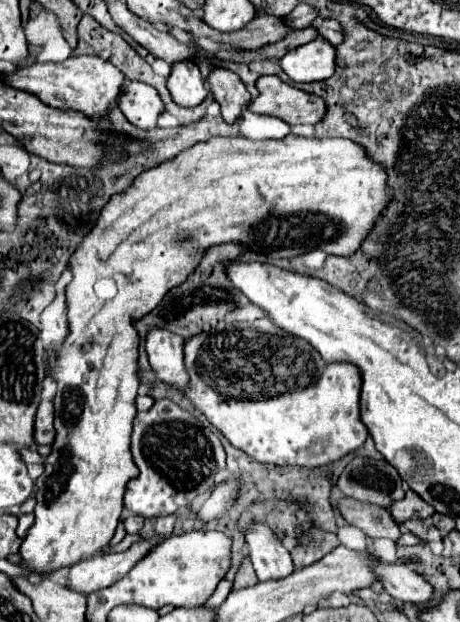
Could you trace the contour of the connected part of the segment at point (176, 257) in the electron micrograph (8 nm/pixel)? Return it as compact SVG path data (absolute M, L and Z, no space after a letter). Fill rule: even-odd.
M293 134L281 140L257 142L247 138L209 138L157 168L145 170L125 192L113 194L91 232L69 258L73 274L73 280L65 286L69 334L55 352L55 360L47 360L47 374L57 382L53 398L55 440L51 454L45 458L45 470L35 482L35 524L21 544L21 566L35 572L73 566L107 546L115 534L127 482L137 478L137 466L129 452L133 418L137 414L135 396L139 390L139 334L133 326L135 320L155 310L171 288L181 286L211 246L237 242L273 260L295 258L311 250L351 256L359 250L391 200L393 192L387 184L385 166L371 160L361 144ZM99 278L115 280L117 296L113 300L99 300L95 296L93 286Z

